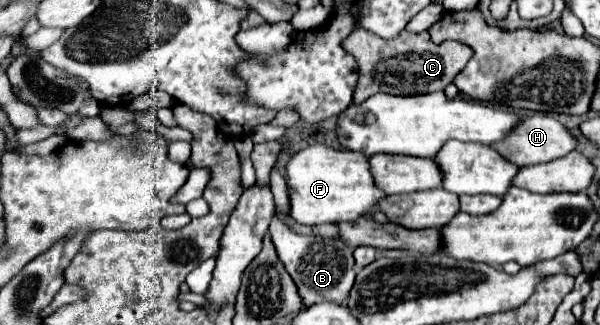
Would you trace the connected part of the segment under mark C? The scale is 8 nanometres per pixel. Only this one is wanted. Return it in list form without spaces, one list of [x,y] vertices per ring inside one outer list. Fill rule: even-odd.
[[[356,29],[348,39],[344,39],[344,49],[352,53],[360,67],[360,79],[354,91],[354,103],[366,101],[376,93],[392,93],[392,95],[418,95],[446,89],[448,83],[466,67],[472,57],[472,49],[456,41],[444,41],[442,45],[434,45],[430,41],[428,31],[424,33],[408,33],[402,31],[396,39],[380,39],[378,35]]]

